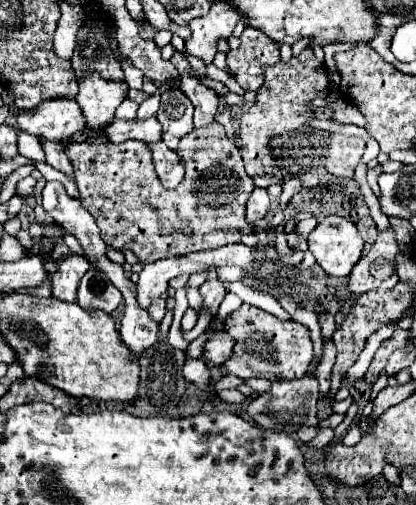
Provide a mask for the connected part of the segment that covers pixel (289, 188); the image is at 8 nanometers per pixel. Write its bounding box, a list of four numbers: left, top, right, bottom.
[282,176,302,196]

